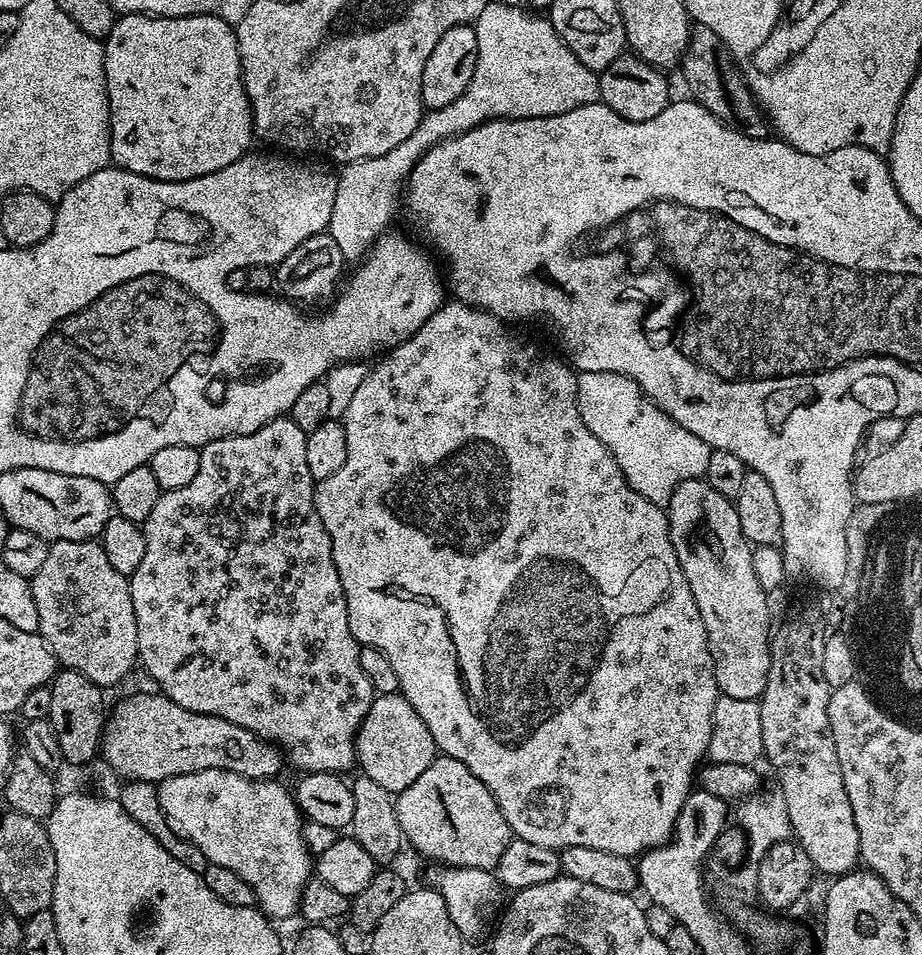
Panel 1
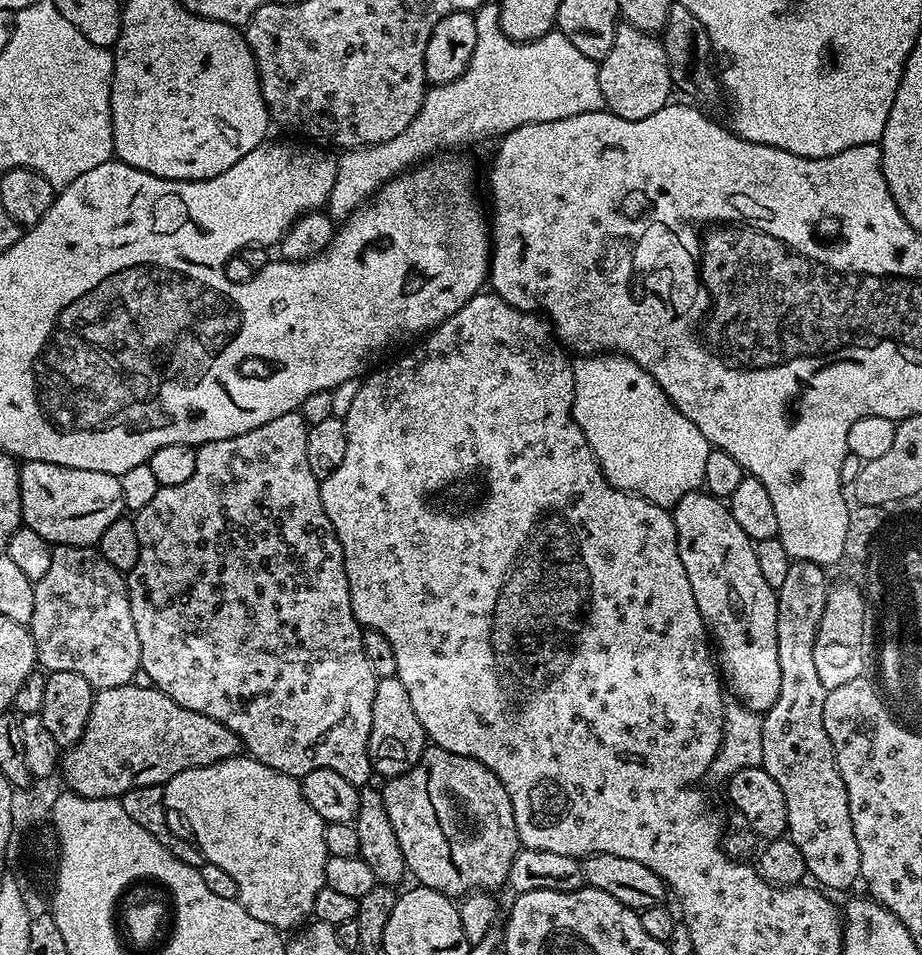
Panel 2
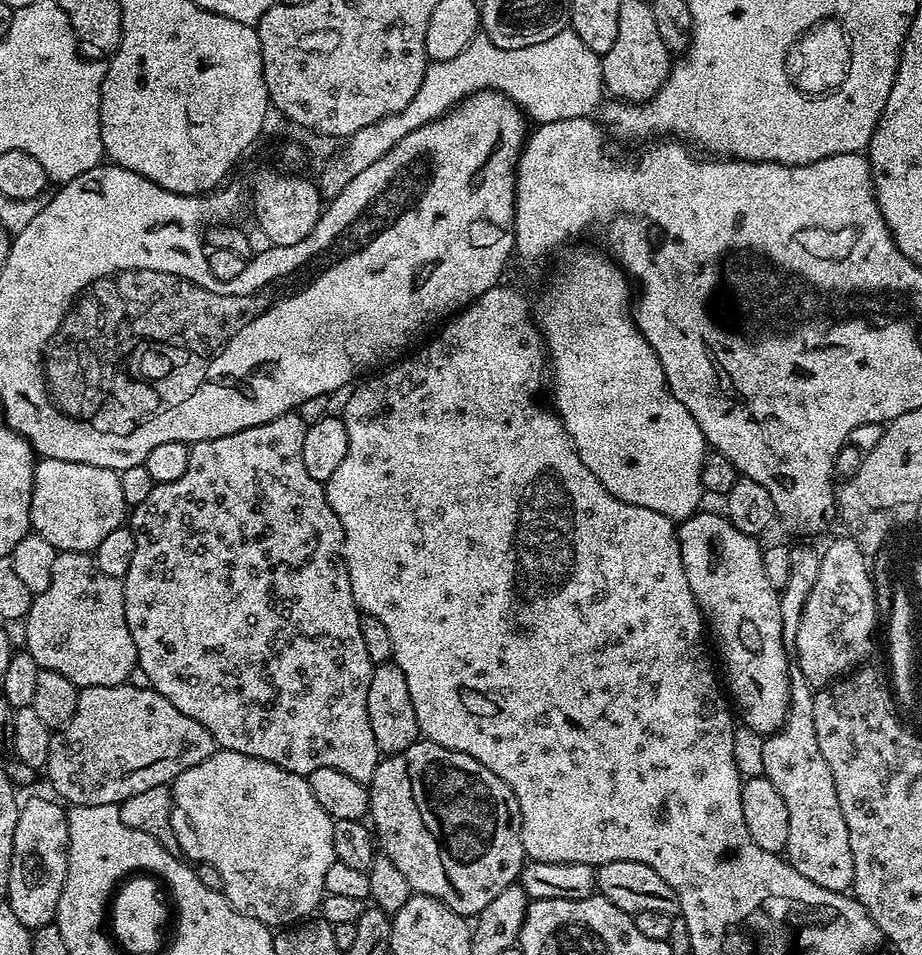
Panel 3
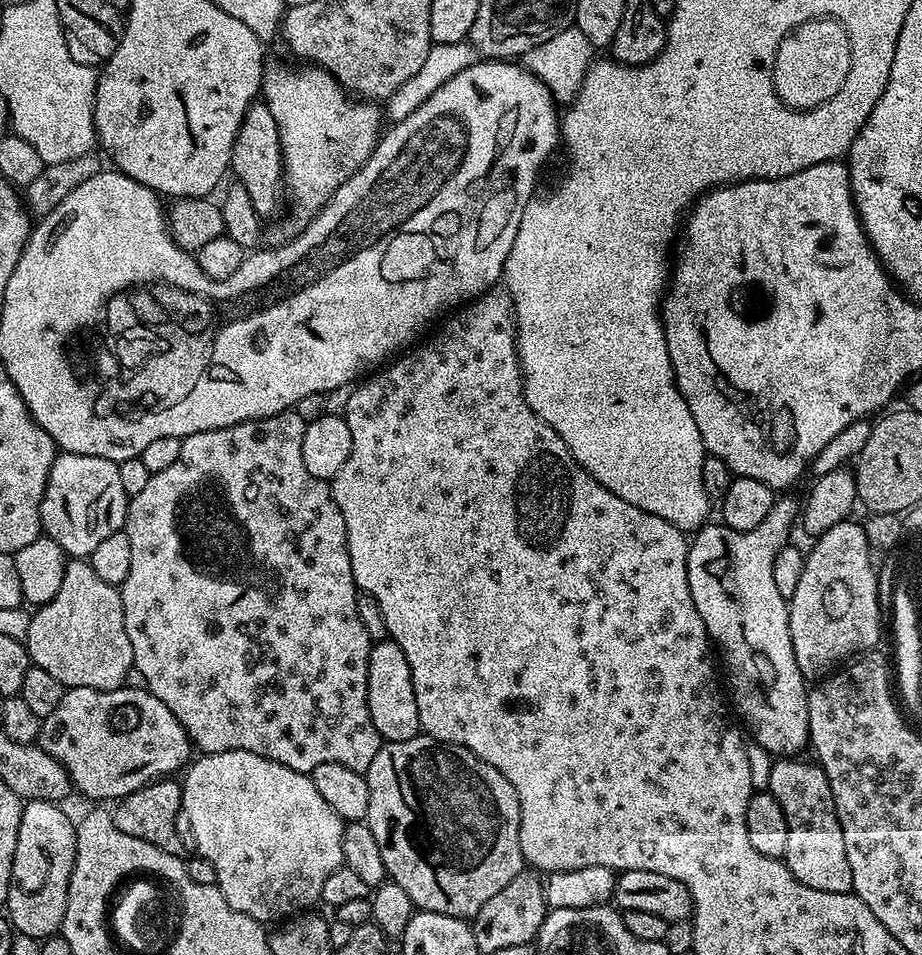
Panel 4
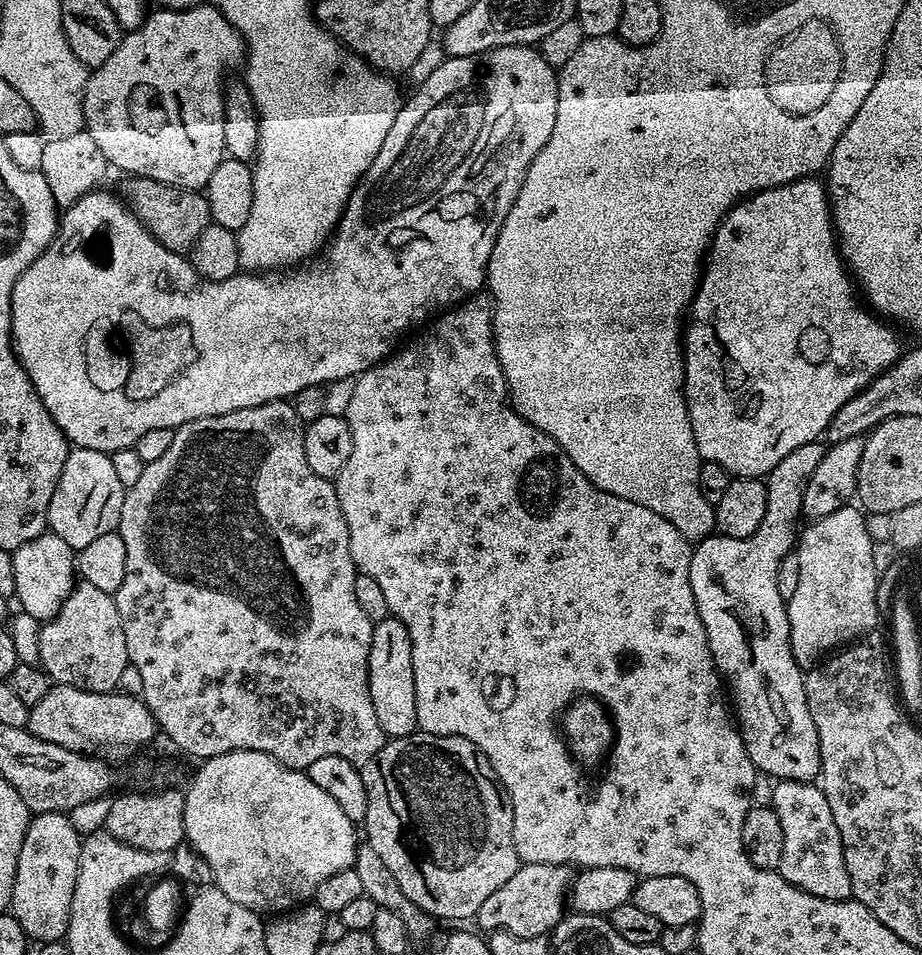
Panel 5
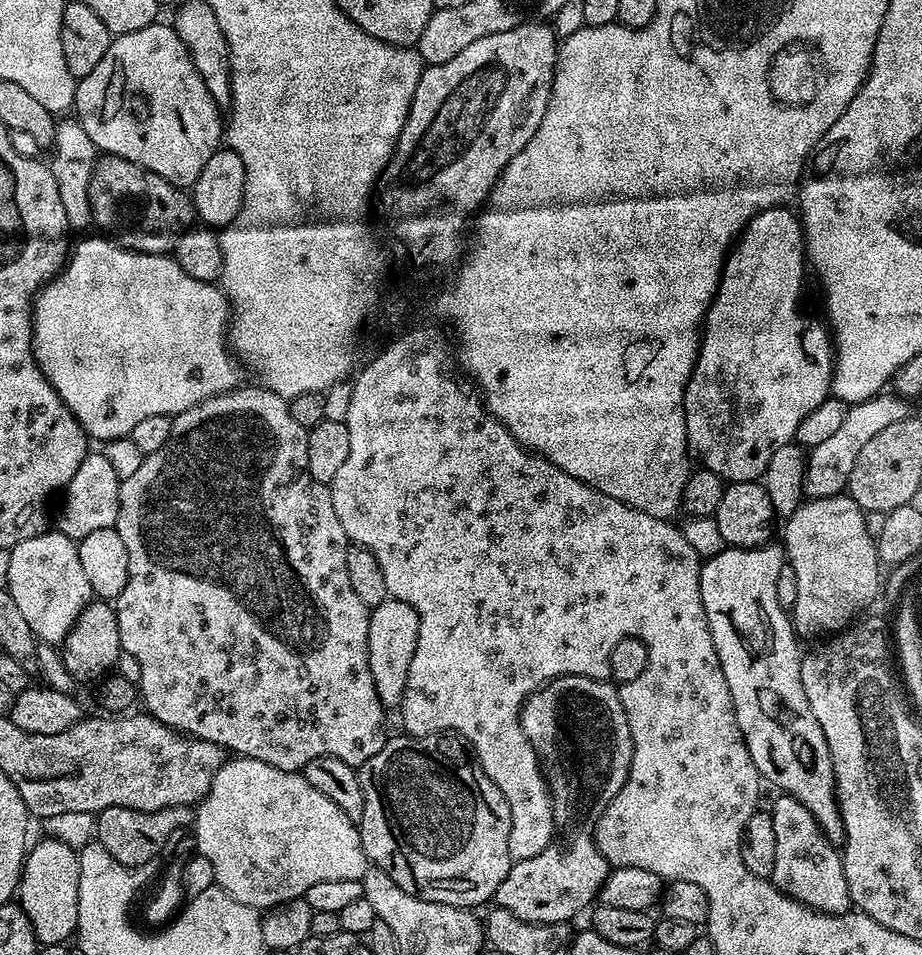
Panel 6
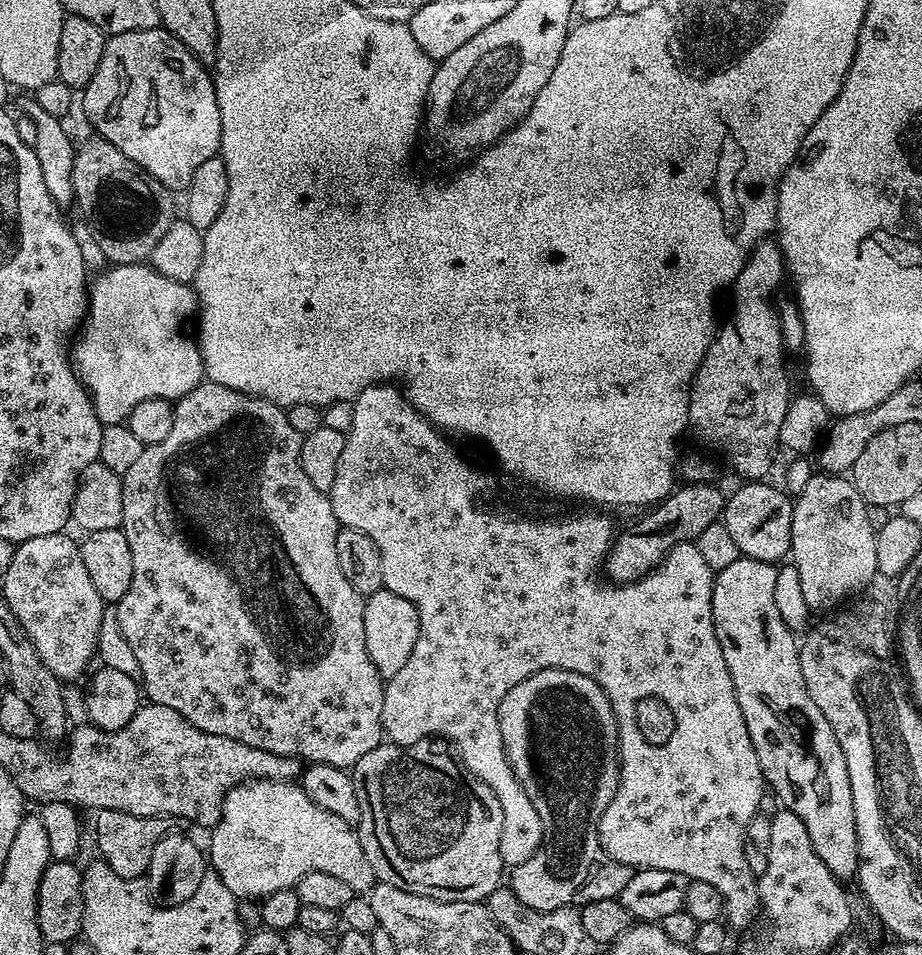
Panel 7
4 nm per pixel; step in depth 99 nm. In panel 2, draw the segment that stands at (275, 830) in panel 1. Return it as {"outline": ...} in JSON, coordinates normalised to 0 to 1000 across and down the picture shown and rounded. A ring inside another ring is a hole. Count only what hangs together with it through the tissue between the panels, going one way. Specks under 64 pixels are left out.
{"outline":[[[261,790],[222,804],[197,806],[197,810],[189,810],[189,815],[176,824],[179,846],[187,852],[192,850],[204,862],[207,879],[222,902],[245,911],[245,915],[254,919],[254,928],[258,928],[256,941],[267,957],[300,974],[324,973],[338,959],[341,940],[345,940],[345,932],[354,928],[351,916],[357,895],[351,859],[345,857],[336,840],[332,840],[322,814],[306,810],[268,790]]]}

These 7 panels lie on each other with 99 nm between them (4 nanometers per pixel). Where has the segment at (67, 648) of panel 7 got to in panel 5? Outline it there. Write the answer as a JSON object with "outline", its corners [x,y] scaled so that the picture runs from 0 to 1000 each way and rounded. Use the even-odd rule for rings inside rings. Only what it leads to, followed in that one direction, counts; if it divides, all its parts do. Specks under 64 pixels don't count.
{"outline":[[[49,559],[39,561],[13,579],[15,588],[16,627],[22,627],[21,636],[28,643],[36,644],[41,650],[56,648],[85,607],[85,596],[80,585],[80,575],[72,572],[67,563]]]}

